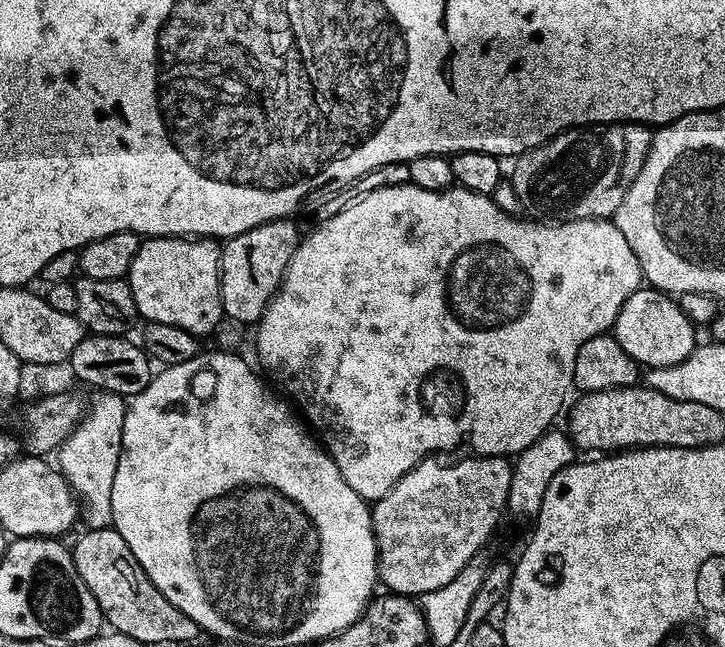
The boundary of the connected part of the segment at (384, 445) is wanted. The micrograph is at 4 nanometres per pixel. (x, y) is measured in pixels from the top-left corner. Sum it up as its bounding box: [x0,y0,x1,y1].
[255,182,642,502]

